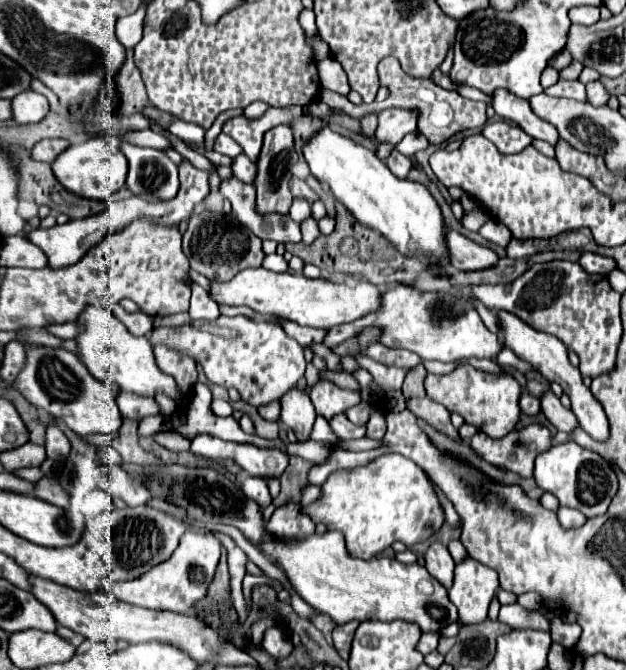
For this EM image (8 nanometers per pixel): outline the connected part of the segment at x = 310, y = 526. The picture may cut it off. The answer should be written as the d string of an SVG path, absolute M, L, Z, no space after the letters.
M288 501L272 513L270 521L266 523L270 533L278 533L278 537L304 537L314 533L314 521L310 515L302 513L302 505L296 501Z

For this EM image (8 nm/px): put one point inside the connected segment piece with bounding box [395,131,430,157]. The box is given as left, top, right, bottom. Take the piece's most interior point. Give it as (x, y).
(413, 142)

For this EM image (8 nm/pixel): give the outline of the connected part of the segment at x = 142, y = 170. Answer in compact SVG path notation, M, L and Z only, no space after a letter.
M124 143L120 151L130 167L126 187L134 195L150 195L154 201L168 201L178 193L178 167L162 151L128 143Z

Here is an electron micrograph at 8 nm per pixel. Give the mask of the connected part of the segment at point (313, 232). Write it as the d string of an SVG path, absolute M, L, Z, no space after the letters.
M308 217L308 219L304 219L300 225L302 225L302 243L304 243L304 245L310 245L310 243L320 235L318 223L316 223L312 217Z

